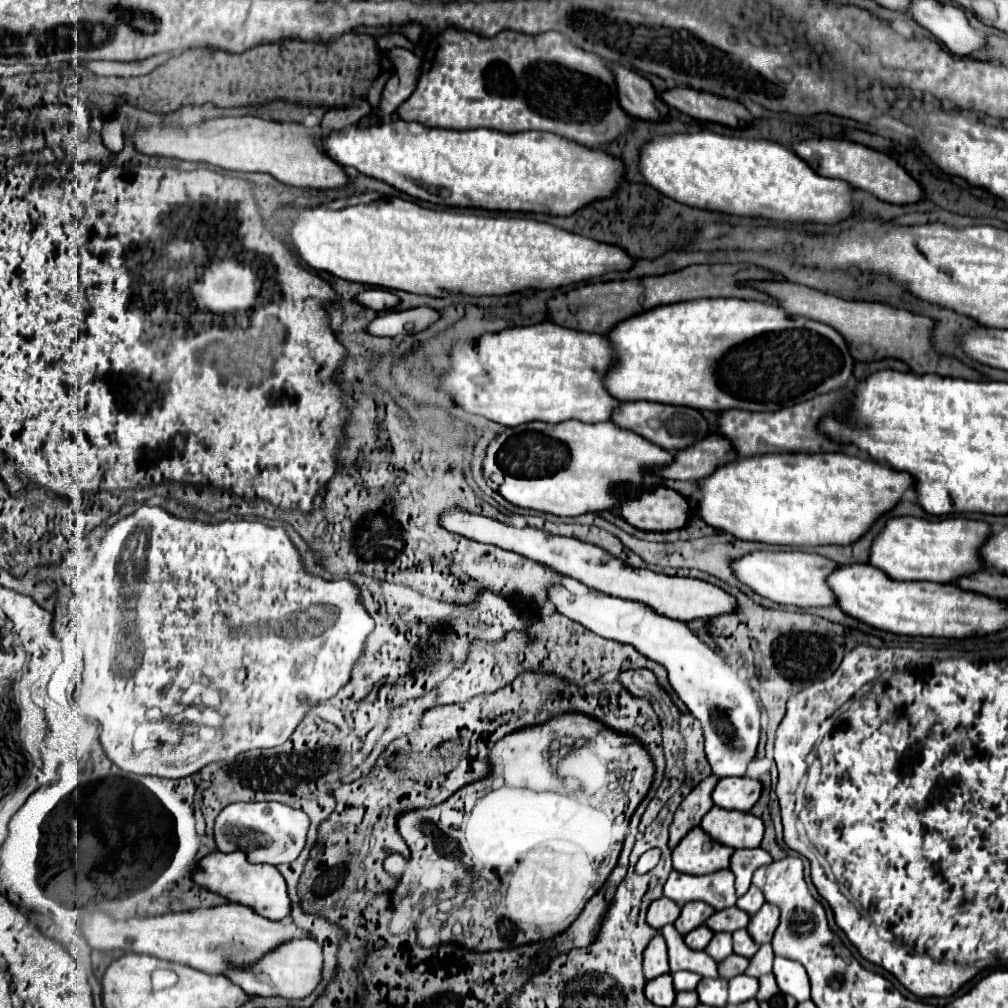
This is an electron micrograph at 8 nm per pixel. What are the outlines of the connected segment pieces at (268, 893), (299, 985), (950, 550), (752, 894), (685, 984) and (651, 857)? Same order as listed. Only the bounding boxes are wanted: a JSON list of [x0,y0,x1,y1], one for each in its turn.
[[194,850,290,920],[230,940,322,1000],[870,516,988,580],[736,886,766,916],[672,972,700,992],[636,848,660,874]]

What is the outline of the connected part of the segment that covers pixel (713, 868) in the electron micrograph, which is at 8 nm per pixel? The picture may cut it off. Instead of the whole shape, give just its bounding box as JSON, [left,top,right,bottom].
[674,828,734,874]

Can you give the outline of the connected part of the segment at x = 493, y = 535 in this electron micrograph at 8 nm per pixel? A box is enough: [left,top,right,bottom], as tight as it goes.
[440,504,736,622]

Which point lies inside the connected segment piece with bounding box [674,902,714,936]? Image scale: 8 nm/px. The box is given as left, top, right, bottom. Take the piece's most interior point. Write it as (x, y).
(694, 914)

